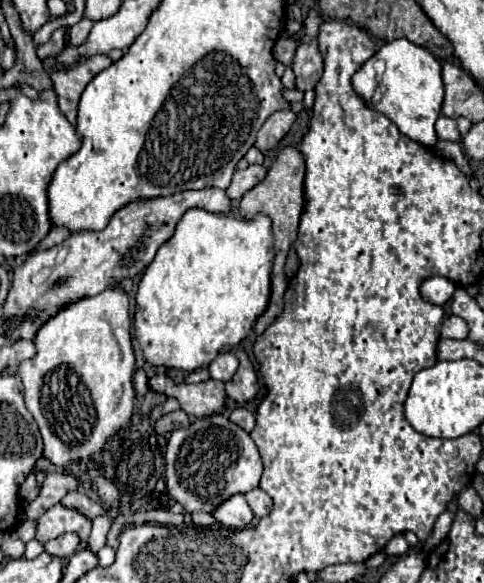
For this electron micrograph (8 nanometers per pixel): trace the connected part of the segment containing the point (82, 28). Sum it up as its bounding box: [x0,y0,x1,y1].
[70,18,92,46]

